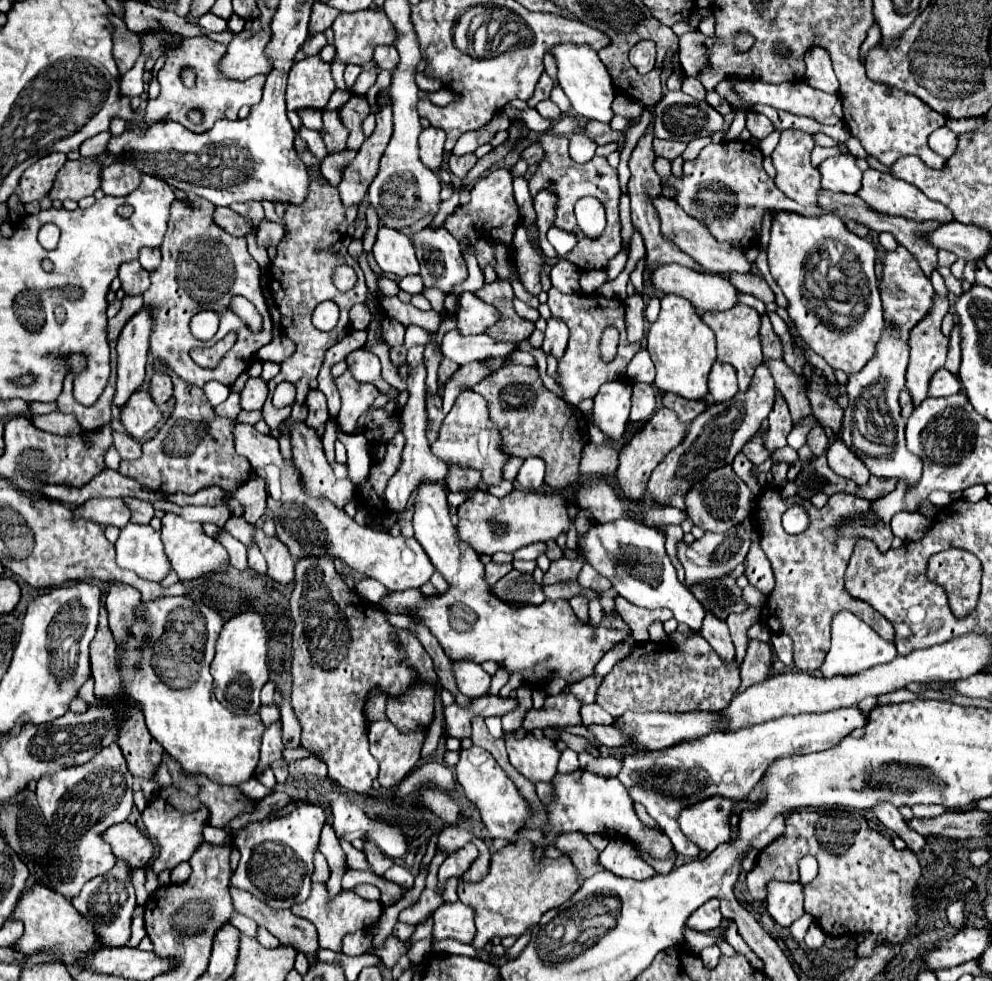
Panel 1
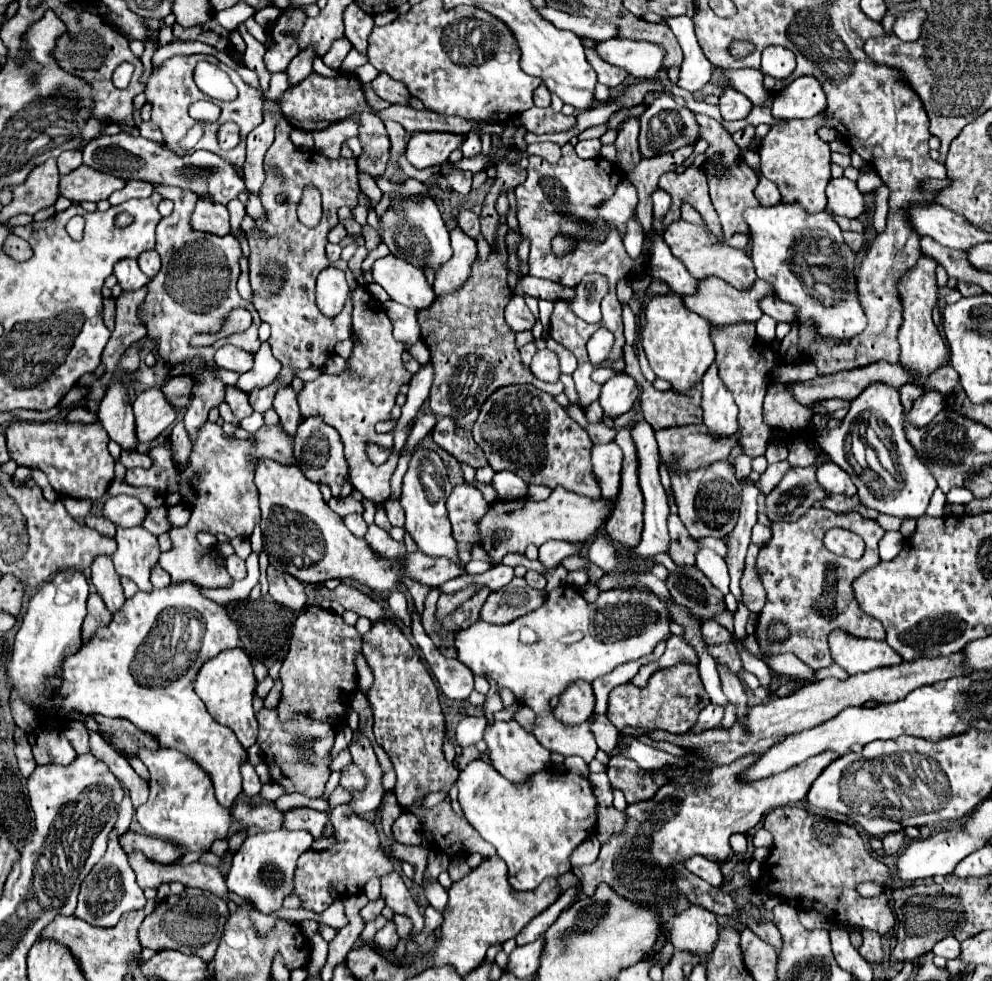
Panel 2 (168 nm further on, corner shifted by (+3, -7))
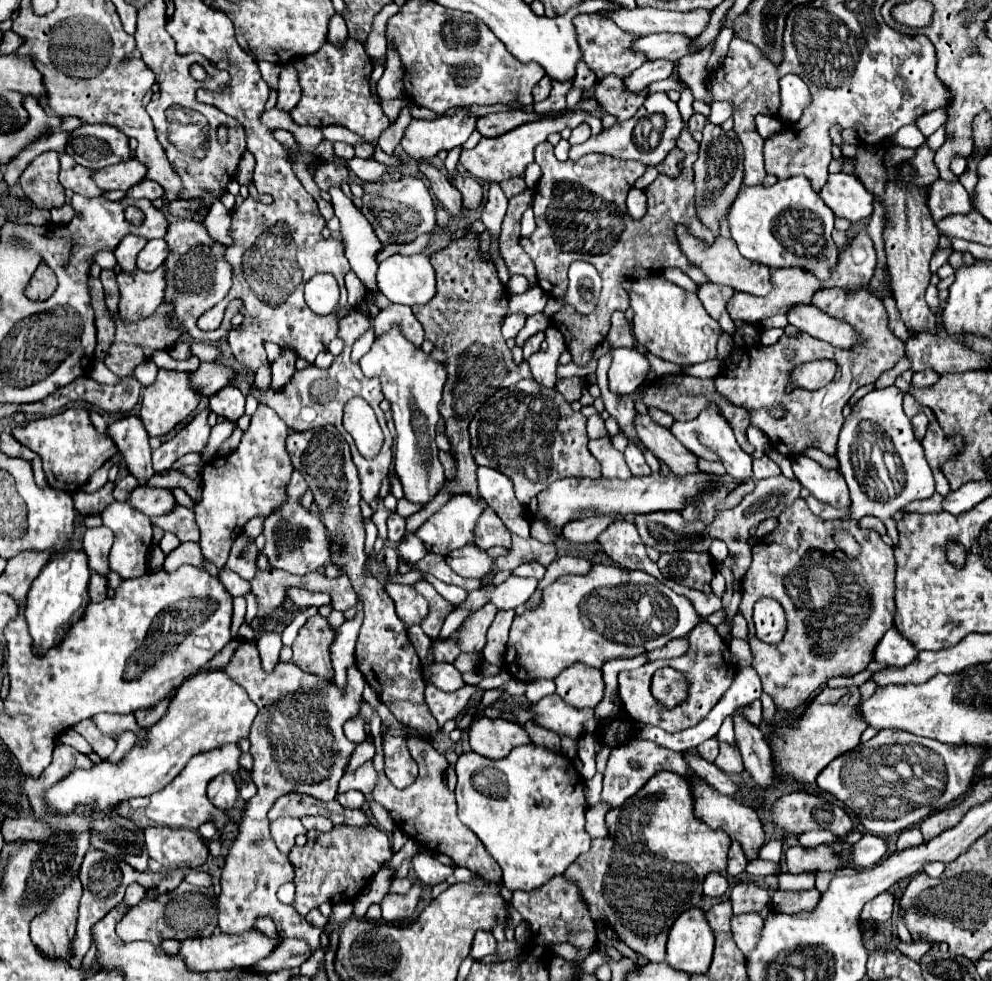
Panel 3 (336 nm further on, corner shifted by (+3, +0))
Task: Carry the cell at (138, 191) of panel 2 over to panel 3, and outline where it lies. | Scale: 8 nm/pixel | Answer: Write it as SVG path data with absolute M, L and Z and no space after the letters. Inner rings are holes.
M143 179L141 183L137 183L135 187L131 187L127 191L127 197L135 197L135 199L163 199L163 187L151 179Z

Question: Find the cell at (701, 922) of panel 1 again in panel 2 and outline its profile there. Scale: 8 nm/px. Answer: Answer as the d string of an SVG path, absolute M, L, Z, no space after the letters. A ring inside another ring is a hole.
M689 906L673 918L669 928L669 942L677 950L709 952L717 942L717 918L701 906Z

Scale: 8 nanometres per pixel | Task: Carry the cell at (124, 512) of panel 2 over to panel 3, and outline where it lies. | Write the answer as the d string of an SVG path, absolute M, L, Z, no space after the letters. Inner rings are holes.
M137 487L135 491L129 493L127 499L137 511L155 517L155 515L167 515L167 511L173 511L177 507L177 501L173 497L171 489L161 489L161 487Z

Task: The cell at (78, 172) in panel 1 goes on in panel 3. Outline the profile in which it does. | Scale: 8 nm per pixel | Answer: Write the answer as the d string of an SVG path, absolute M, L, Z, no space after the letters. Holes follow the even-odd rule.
M131 157L119 165L111 165L111 167L105 167L103 171L95 171L93 179L105 191L113 191L113 189L127 191L135 183L143 181L145 173L147 173L147 169L143 167L143 163L139 163L135 157Z

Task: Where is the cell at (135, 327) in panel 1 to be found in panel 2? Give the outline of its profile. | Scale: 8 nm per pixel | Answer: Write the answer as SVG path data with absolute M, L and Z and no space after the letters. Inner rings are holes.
M113 382L109 386L105 398L101 400L97 418L103 424L103 428L107 430L109 438L119 442L121 448L135 448L137 446L127 382Z

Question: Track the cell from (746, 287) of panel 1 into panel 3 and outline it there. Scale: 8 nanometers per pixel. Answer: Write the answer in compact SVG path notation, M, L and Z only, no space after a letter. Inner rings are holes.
M813 305L793 307L787 313L787 319L803 333L809 333L811 337L827 341L839 349L851 349L861 341L861 335L847 321L829 317L827 313L823 313Z

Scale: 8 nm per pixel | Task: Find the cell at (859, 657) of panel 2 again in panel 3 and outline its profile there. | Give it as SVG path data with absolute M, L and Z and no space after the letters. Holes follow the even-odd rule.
M891 627L881 643L875 649L875 661L885 663L889 667L905 667L909 663L913 663L917 659L919 651L903 637L899 635L899 631L895 631L895 627Z

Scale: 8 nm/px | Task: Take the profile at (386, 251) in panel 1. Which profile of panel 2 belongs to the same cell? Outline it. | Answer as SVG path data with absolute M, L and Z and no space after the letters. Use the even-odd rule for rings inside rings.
M387 254L373 264L373 280L385 288L385 292L405 306L423 310L435 300L433 290L429 288L423 270L415 268L407 260Z

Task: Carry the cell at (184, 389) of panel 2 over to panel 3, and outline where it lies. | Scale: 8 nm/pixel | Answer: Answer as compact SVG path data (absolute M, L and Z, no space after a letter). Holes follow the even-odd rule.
M211 361L211 363L201 363L199 369L191 373L191 383L201 395L211 397L223 387L227 387L233 377L235 369L223 365L221 361Z

